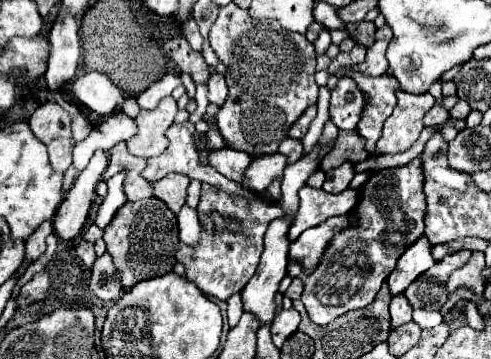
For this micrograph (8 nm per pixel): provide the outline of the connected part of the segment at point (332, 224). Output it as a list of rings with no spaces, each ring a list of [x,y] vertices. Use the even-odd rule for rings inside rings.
[[[350,214],[346,216],[336,216],[336,218],[330,218],[328,222],[316,226],[316,228],[308,228],[306,232],[302,232],[290,246],[290,252],[288,256],[290,258],[296,258],[304,264],[304,268],[308,272],[314,270],[316,262],[320,262],[320,256],[328,244],[328,240],[332,238],[332,234],[336,230],[342,230],[344,226],[348,226],[352,220],[350,220]]]

